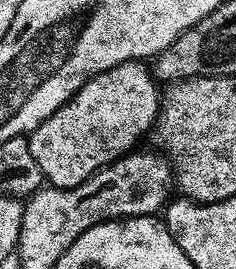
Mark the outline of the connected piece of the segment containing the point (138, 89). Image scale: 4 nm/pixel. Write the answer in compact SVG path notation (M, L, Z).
M129 60L96 74L68 103L29 133L32 158L36 158L47 185L80 186L94 172L135 151L134 143L153 129L160 107L160 84L144 65L142 60Z

